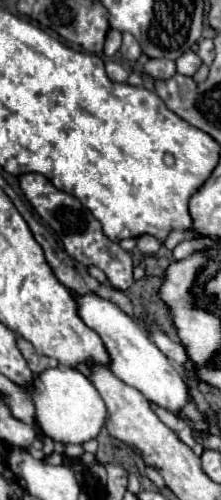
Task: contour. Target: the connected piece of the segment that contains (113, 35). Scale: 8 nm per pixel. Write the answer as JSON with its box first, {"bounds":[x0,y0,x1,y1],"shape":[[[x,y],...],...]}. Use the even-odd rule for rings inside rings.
{"bounds":[105,30,121,56],"shape":[[[109,30],[107,32],[107,42],[105,42],[105,56],[113,56],[121,46],[121,32],[119,30]]]}

